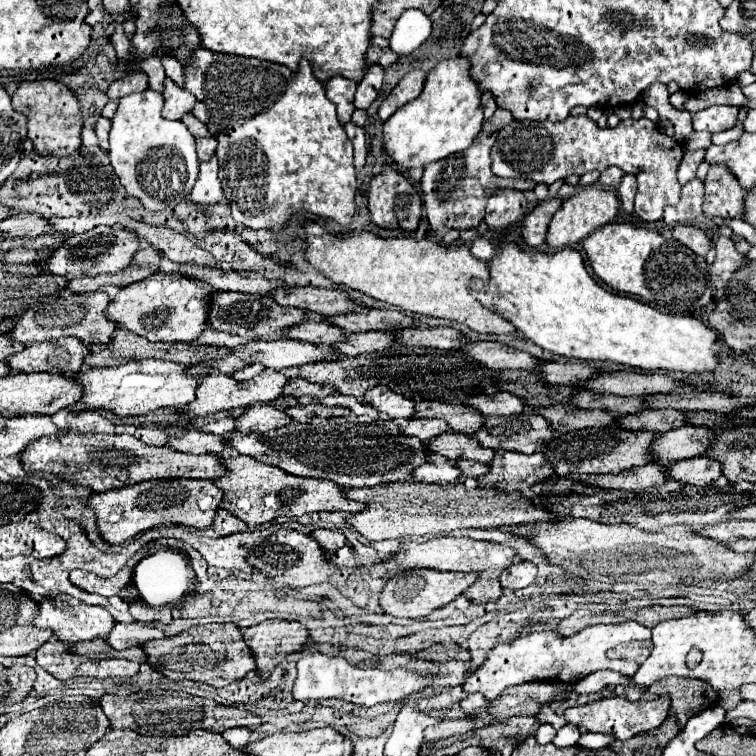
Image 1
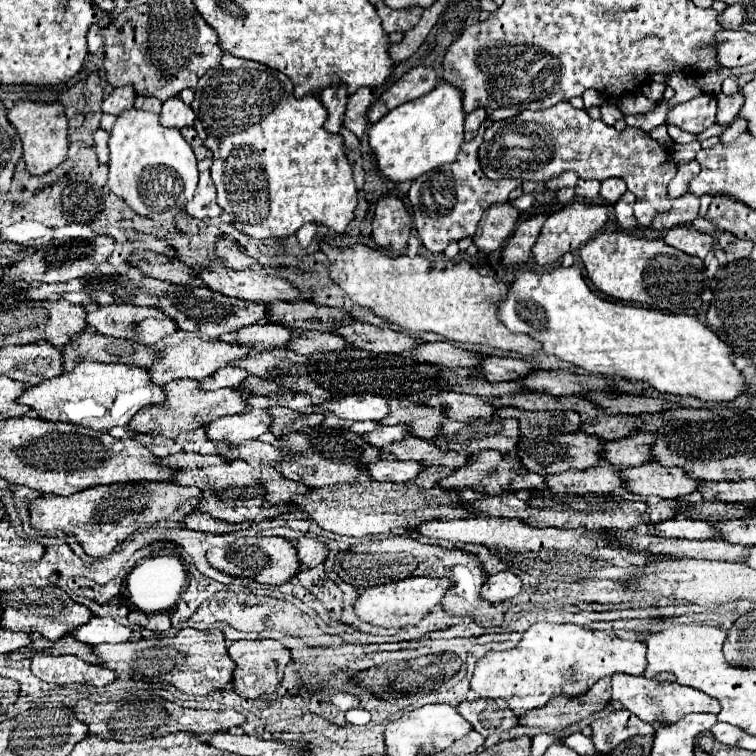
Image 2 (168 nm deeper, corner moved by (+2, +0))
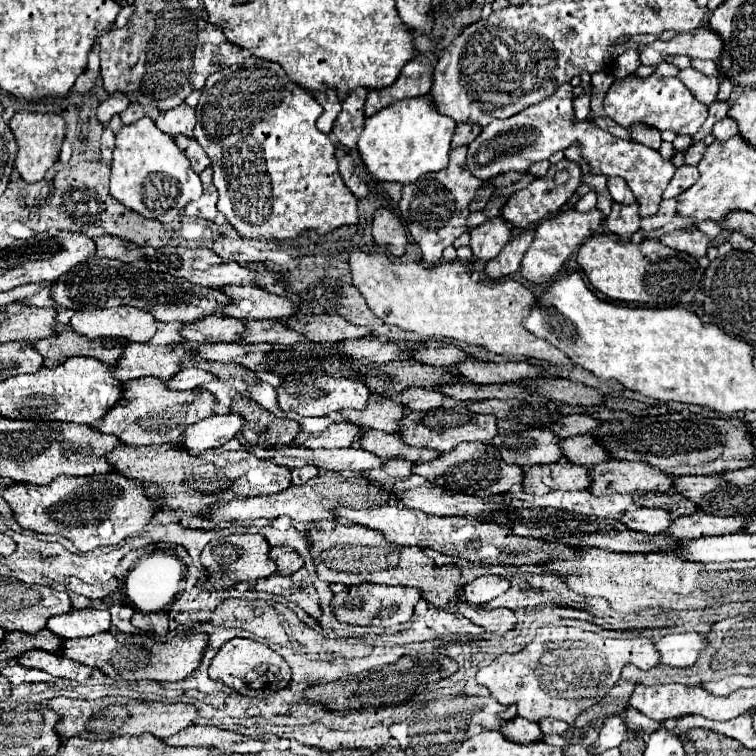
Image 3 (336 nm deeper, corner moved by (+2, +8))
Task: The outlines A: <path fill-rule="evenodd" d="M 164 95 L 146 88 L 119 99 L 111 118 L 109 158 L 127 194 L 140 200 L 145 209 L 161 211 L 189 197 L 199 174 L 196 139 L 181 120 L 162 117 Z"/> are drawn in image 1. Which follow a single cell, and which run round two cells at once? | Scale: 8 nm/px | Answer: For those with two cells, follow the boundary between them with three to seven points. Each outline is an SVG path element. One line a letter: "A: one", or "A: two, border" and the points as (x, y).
A: one

